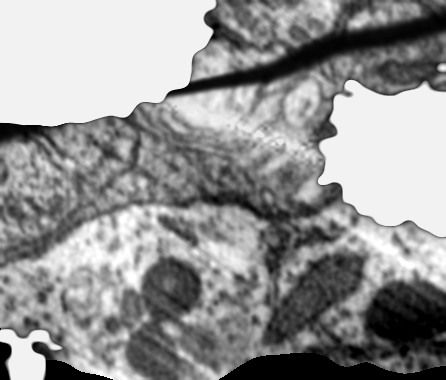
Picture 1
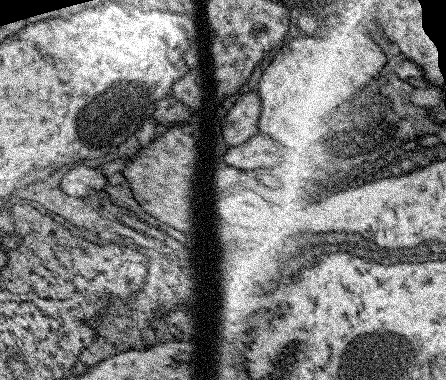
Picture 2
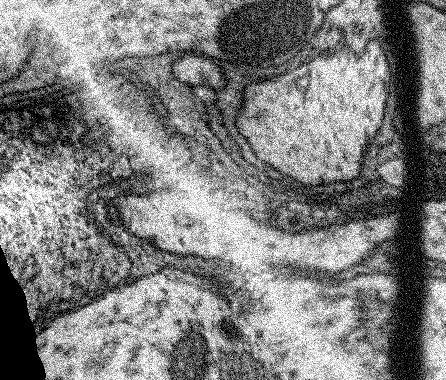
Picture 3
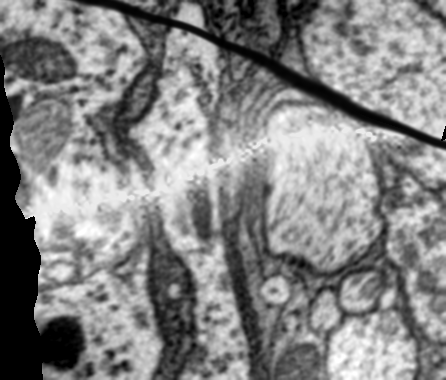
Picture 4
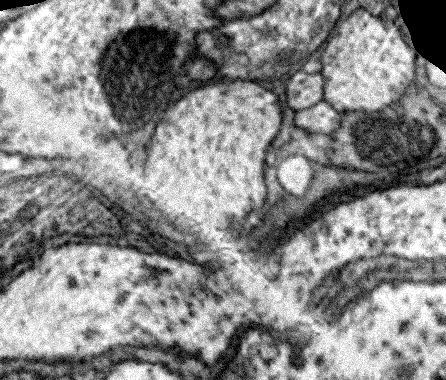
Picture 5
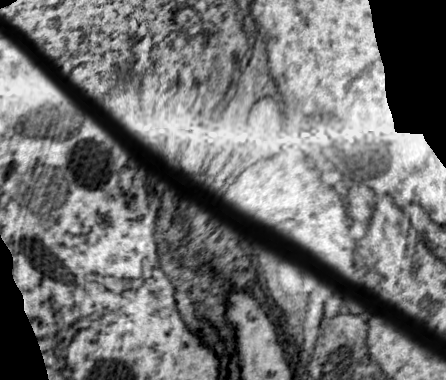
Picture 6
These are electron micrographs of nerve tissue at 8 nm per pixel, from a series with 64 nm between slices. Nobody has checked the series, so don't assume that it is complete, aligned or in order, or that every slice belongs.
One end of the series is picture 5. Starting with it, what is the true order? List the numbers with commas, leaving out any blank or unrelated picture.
5, 4, 3, 6, 2, 1

